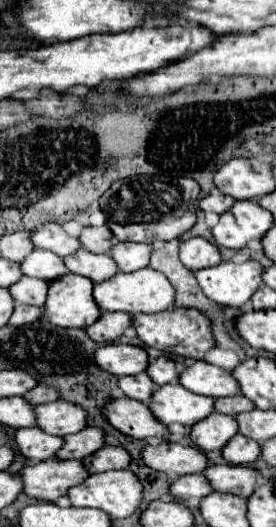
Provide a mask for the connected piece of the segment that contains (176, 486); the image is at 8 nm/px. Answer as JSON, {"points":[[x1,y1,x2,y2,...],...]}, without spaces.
{"points":[[182,475,170,483,170,493,176,501,202,499,212,493,212,487,204,481,204,475]]}

